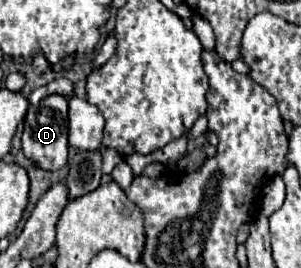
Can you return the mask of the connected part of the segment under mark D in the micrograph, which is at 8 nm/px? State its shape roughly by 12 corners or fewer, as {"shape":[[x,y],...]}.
{"shape":[[67,98],[29,110],[23,152],[45,170],[67,164]]}

